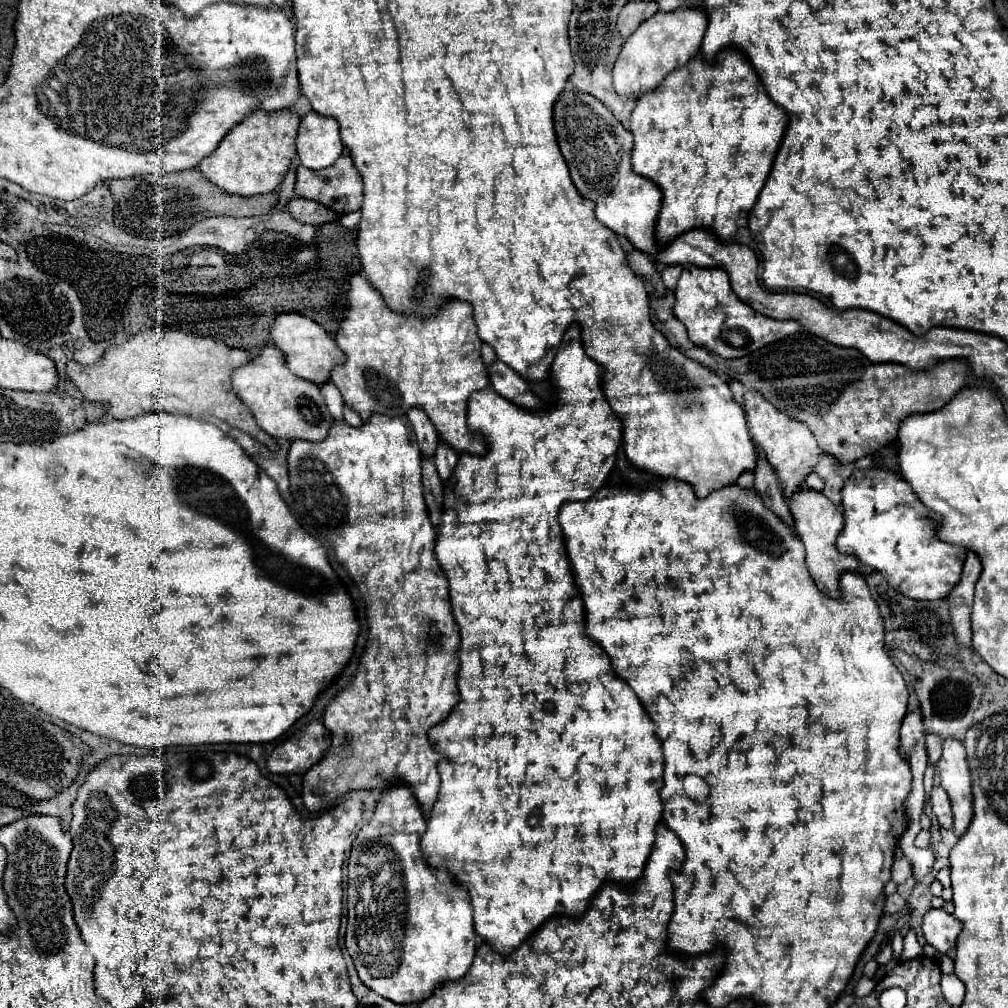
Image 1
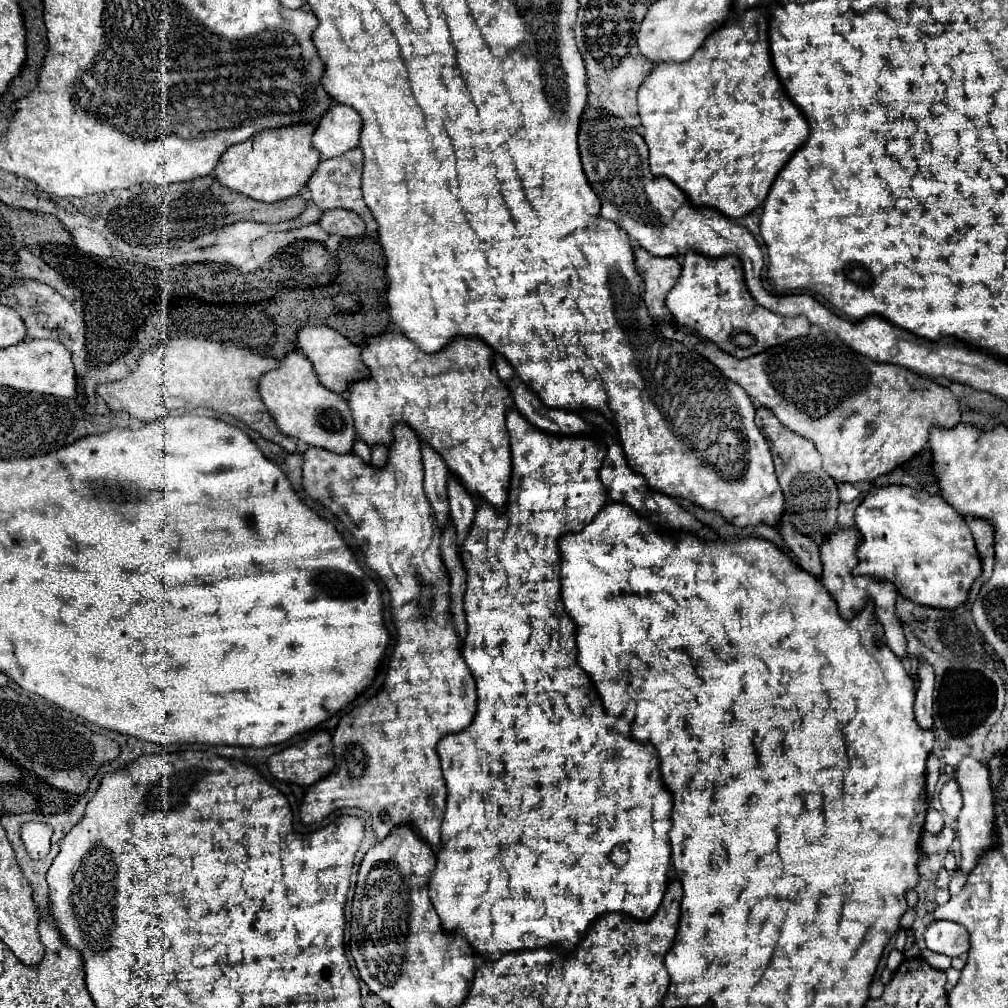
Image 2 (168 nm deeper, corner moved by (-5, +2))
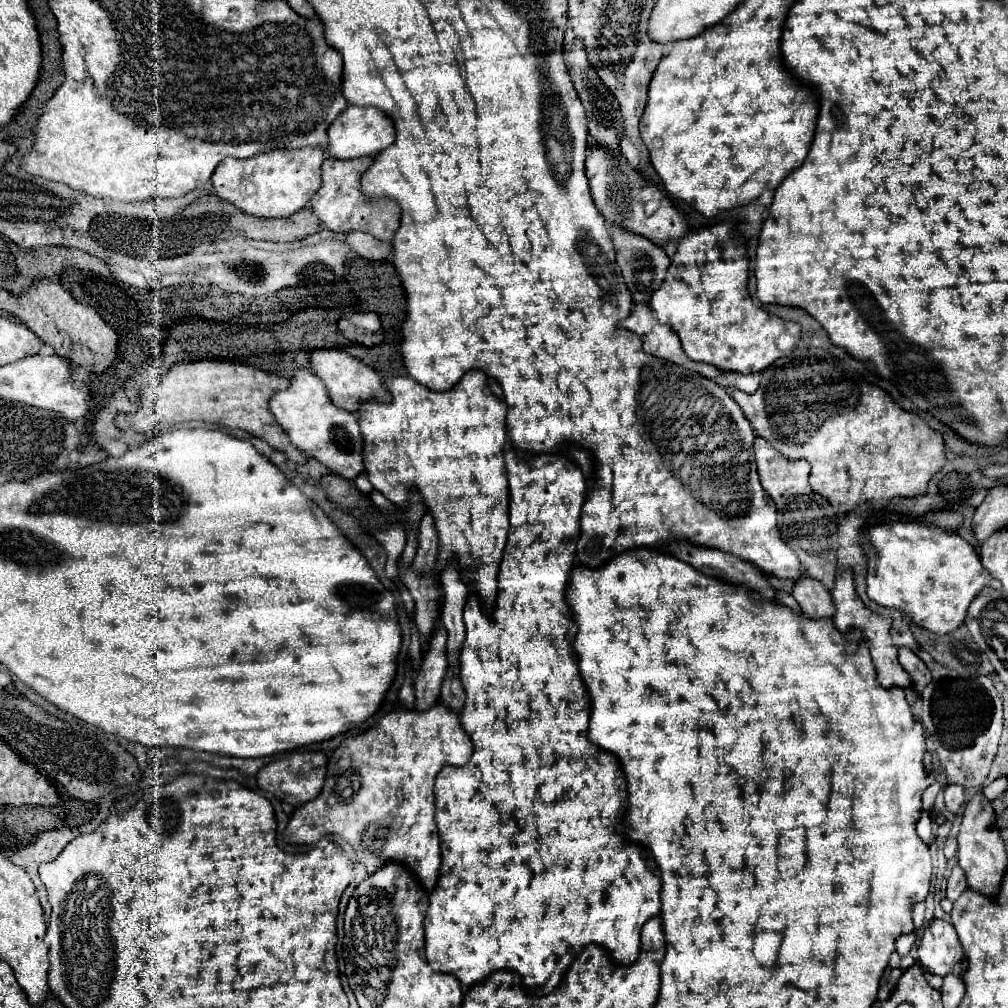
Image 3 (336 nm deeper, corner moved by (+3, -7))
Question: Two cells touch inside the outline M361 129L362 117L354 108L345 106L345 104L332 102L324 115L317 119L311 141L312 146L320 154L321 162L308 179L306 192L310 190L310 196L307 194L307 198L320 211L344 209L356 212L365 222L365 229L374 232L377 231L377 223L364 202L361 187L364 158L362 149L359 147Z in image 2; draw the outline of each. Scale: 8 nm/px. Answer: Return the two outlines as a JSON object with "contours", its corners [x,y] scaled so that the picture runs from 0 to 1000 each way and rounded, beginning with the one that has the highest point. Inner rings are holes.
{"contours":[[[[328,102],[313,120],[310,145],[317,153],[317,160],[333,157],[349,147],[356,146],[359,116],[342,103]]],[[[353,146],[333,157],[318,160],[309,177],[306,178],[306,182],[304,182],[304,190],[308,188],[308,194],[305,192],[305,196],[310,199],[317,209],[341,207],[353,210],[356,216],[359,216],[359,219],[362,220],[362,227],[371,230],[374,229],[374,221],[361,200],[358,186],[360,157],[359,148]]]]}

